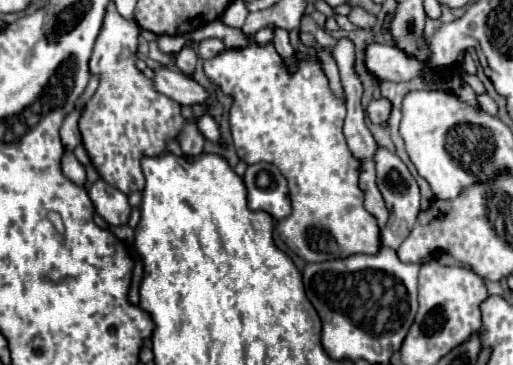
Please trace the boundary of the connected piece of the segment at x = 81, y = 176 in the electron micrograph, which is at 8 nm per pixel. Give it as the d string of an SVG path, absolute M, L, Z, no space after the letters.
M66 151L64 157L62 157L62 173L74 181L76 185L84 185L86 183L86 173L84 173L84 167L78 163L78 159L74 157L72 151Z

